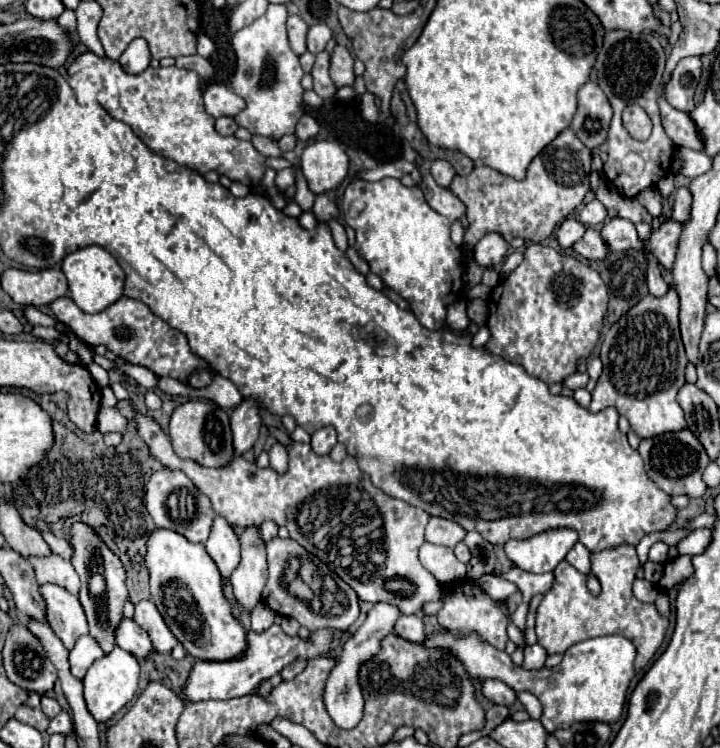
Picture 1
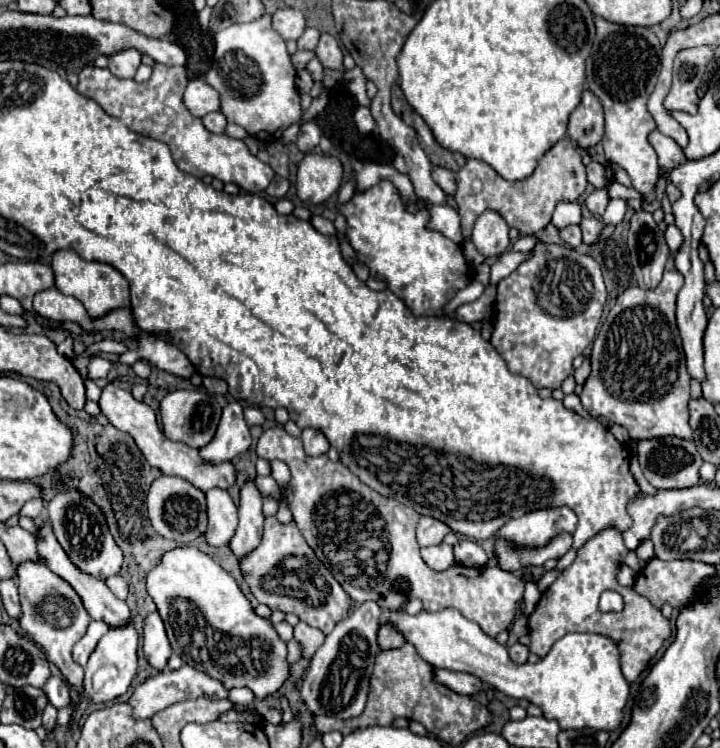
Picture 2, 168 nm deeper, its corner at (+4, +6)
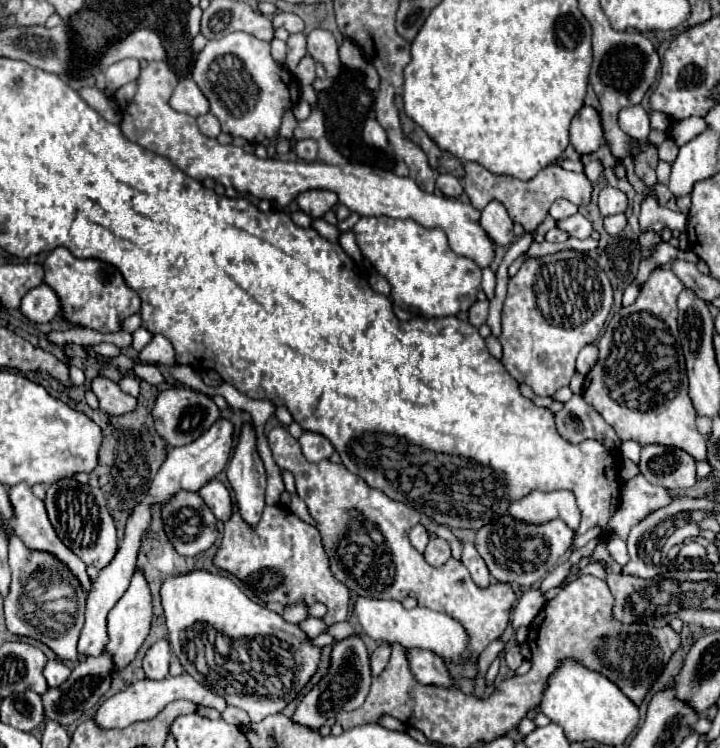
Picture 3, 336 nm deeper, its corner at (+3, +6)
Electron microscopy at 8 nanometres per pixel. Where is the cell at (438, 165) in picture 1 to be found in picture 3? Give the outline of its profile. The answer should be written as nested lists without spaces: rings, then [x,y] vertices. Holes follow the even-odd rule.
[[[440,174],[438,180],[436,180],[436,186],[438,186],[438,188],[442,190],[442,194],[448,196],[448,198],[458,198],[458,196],[464,192],[460,180],[454,178],[454,176],[450,176],[450,174]]]

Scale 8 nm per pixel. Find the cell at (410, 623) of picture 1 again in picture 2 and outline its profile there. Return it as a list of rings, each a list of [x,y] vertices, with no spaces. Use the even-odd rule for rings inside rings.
[[[381,626],[379,634],[377,634],[377,642],[379,642],[381,650],[401,648],[405,644],[405,638],[401,638],[401,634],[397,634],[397,630],[393,630],[393,626]]]

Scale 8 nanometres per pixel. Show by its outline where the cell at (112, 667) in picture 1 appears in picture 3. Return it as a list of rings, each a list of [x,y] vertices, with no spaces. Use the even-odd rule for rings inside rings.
[[[136,570],[128,590],[124,592],[124,596],[116,602],[116,606],[110,610],[108,614],[108,636],[110,642],[106,646],[106,650],[112,654],[114,658],[114,670],[120,672],[122,668],[126,668],[132,658],[136,656],[140,644],[144,642],[144,638],[150,632],[150,622],[152,622],[152,596],[150,596],[150,586],[142,574],[142,570]]]

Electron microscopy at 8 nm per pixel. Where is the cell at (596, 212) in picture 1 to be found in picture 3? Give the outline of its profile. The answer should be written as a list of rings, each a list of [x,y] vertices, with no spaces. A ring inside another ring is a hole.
[[[606,186],[600,196],[598,196],[598,206],[602,216],[612,216],[612,214],[624,214],[628,208],[628,198],[622,190]]]

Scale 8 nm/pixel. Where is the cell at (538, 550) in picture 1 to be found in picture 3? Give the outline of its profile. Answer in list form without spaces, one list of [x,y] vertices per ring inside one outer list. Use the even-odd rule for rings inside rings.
[[[556,490],[556,492],[530,492],[526,498],[510,504],[510,516],[530,522],[542,524],[554,518],[562,518],[572,530],[580,524],[580,512],[576,506],[576,498],[570,490]]]

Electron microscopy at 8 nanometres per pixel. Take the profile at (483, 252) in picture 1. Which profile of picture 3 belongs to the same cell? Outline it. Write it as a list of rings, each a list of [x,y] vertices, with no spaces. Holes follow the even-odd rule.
[[[492,200],[484,210],[480,218],[482,228],[488,232],[488,236],[494,240],[496,246],[506,246],[512,242],[514,232],[512,232],[512,220],[504,208],[502,202]]]

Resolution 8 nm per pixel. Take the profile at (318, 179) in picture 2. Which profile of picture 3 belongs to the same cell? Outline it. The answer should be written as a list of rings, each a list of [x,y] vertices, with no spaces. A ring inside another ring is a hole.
[[[308,190],[296,198],[302,212],[306,212],[312,218],[322,218],[328,210],[332,210],[338,204],[338,196],[334,192],[326,190]]]

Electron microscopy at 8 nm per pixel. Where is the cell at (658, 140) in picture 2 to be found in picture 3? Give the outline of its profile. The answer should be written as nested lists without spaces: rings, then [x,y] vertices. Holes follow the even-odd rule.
[[[638,104],[638,106],[628,106],[622,108],[618,112],[618,126],[630,134],[632,138],[640,140],[646,138],[650,132],[650,124],[648,124],[648,112]]]

